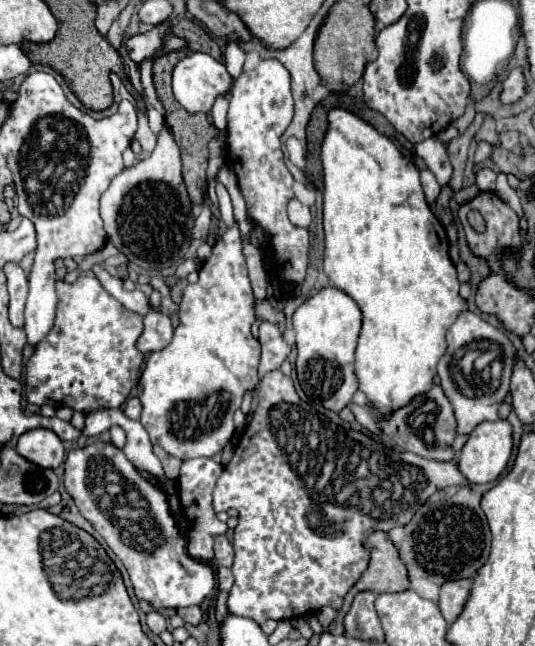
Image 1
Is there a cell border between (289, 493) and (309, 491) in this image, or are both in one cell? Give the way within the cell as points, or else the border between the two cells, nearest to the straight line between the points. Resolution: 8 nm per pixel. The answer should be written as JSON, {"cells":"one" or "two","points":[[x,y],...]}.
{"cells":"one","points":[[299,492]]}

